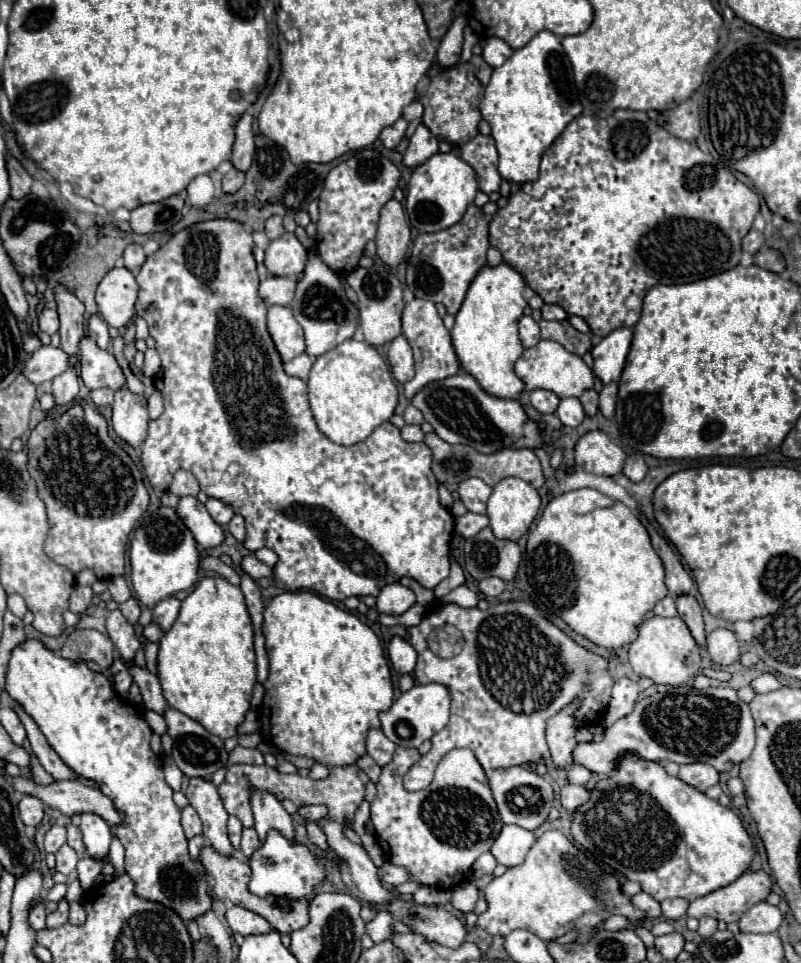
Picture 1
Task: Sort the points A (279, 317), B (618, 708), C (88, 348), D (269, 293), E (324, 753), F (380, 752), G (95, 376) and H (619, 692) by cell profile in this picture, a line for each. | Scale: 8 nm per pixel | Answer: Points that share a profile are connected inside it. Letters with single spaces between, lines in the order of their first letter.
A
B H
C G
D
E
F

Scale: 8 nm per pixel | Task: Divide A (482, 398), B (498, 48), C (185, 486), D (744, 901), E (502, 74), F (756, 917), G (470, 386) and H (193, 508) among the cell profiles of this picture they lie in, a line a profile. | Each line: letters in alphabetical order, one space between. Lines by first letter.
A G
B
C
D
E
F
H

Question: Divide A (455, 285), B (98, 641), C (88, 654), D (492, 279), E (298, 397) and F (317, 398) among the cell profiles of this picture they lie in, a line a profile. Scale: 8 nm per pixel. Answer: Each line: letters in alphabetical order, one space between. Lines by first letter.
A
B C
D
E
F

